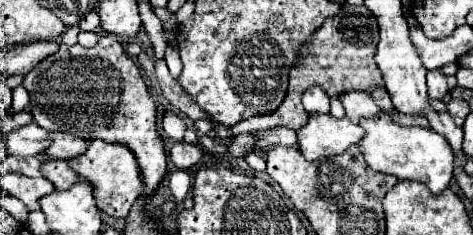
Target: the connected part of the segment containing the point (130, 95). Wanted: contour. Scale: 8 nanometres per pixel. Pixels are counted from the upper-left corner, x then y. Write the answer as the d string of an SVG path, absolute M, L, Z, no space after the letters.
M115 35L99 39L97 45L91 49L85 49L81 45L69 47L69 45L61 43L61 47L55 55L43 59L43 63L37 63L37 67L25 75L23 87L31 95L31 115L39 127L43 127L47 131L73 133L73 135L79 135L81 139L103 139L107 143L127 145L135 153L141 173L143 173L143 179L145 179L143 195L149 195L157 189L159 181L163 179L163 175L167 171L167 157L165 157L165 149L163 149L163 139L157 133L155 101L151 99L147 85L141 79L139 67L125 53L121 41Z

